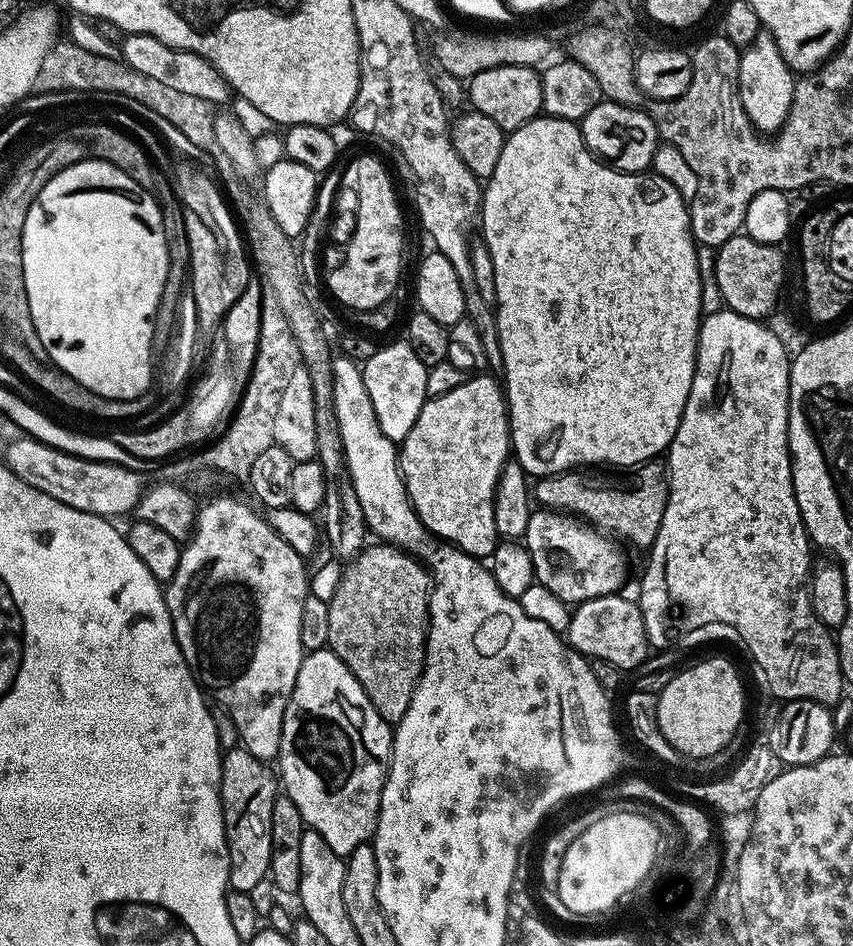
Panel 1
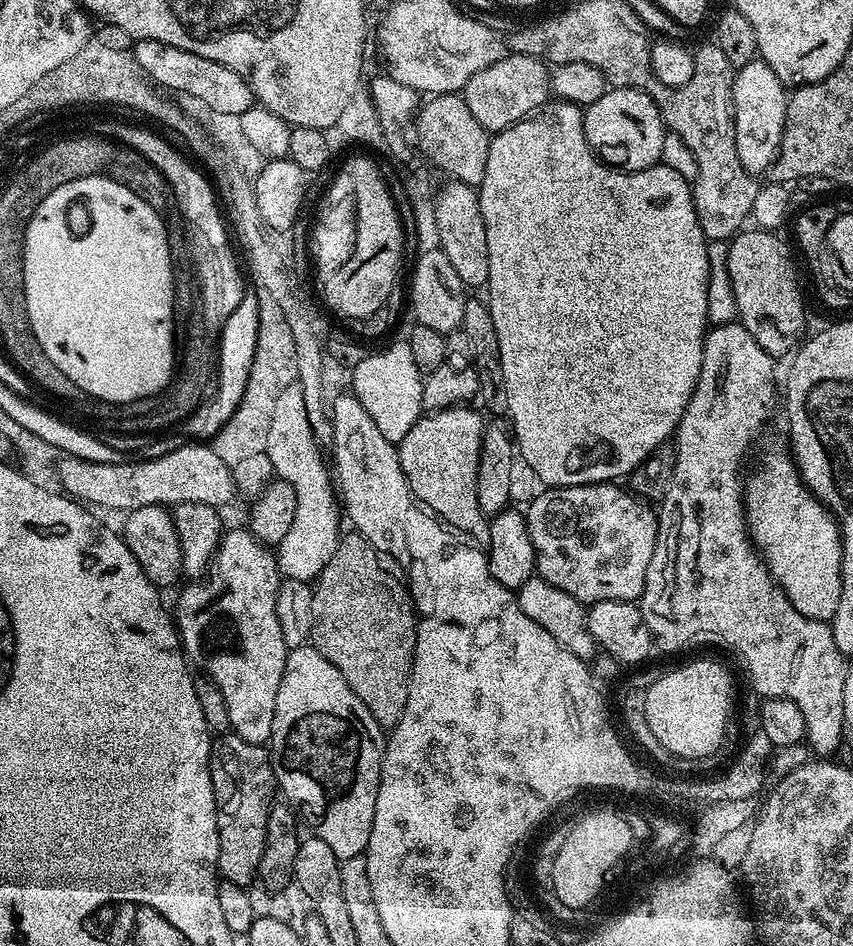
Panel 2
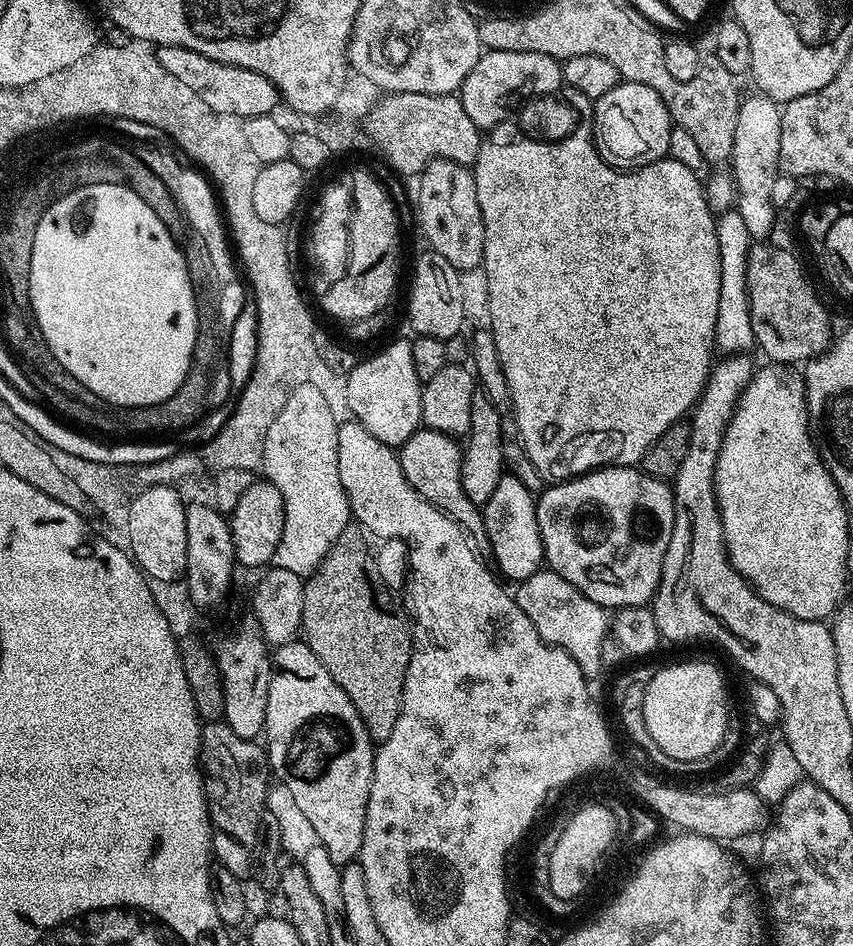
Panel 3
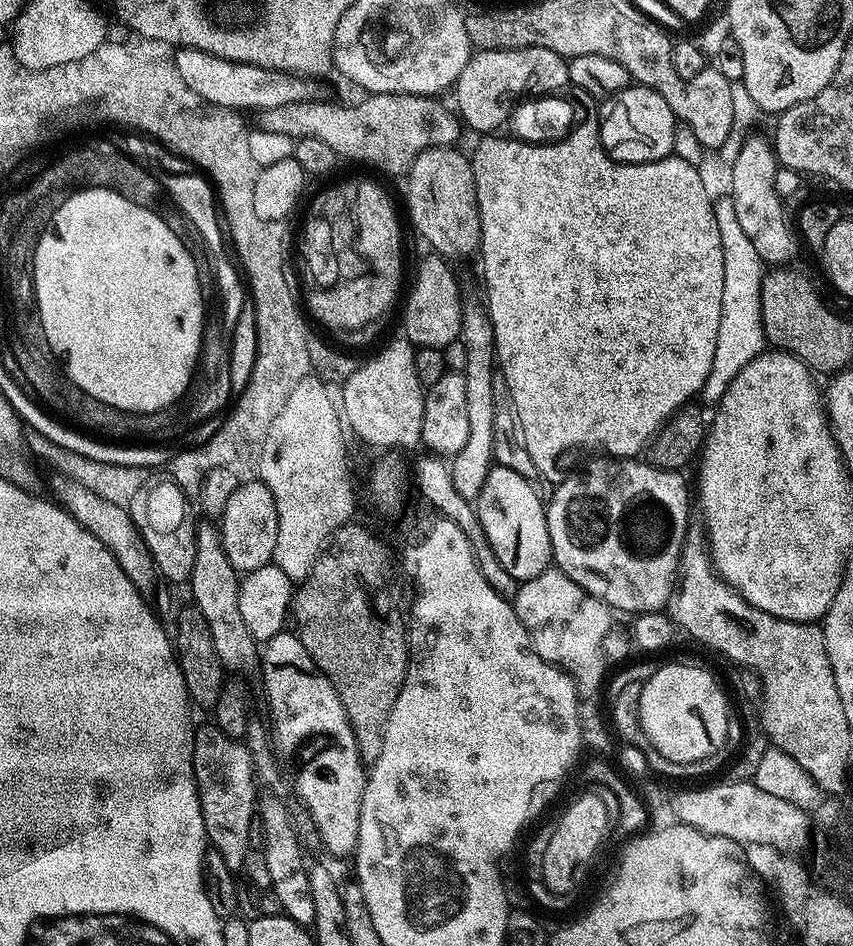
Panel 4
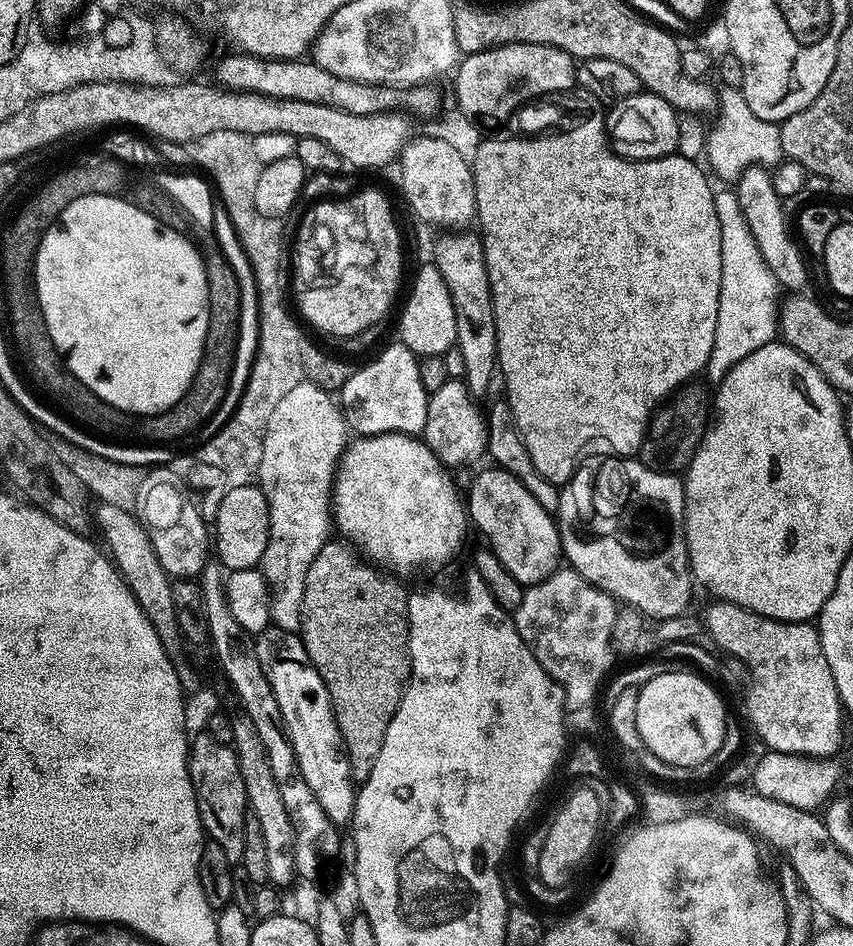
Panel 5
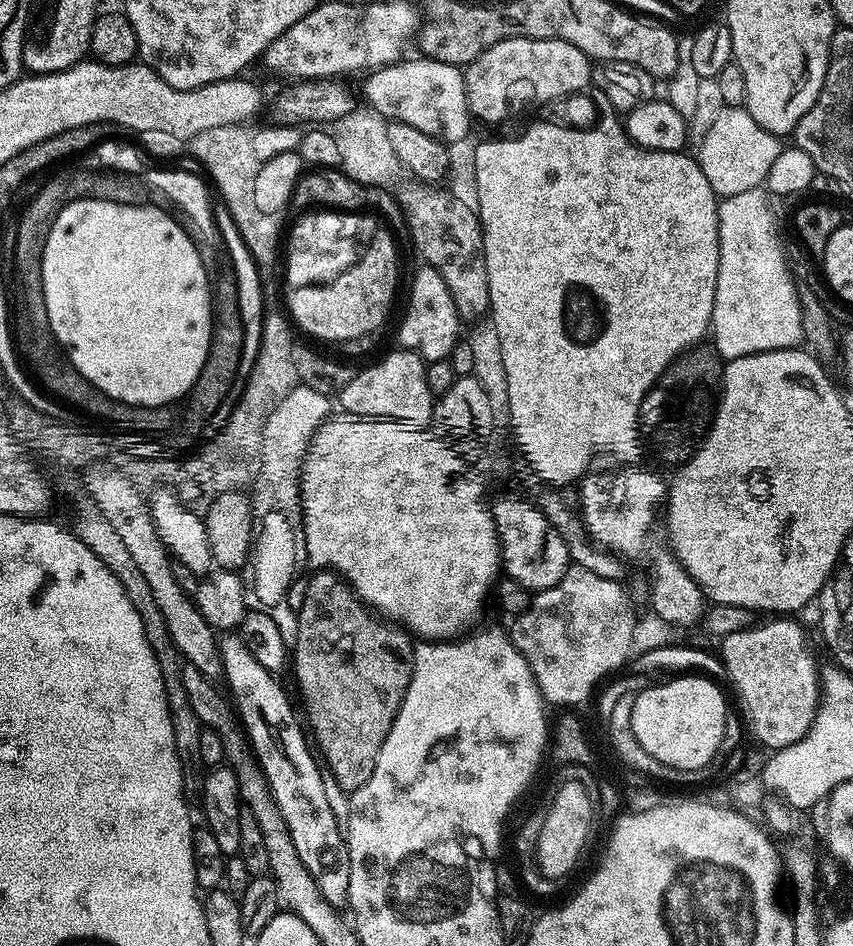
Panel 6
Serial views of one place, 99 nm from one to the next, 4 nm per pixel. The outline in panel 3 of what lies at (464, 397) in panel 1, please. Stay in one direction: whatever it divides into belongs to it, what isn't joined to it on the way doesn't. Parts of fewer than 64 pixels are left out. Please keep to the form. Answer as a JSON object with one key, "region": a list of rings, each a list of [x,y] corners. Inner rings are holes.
{"region":[[[421,427],[406,443],[399,445],[398,455],[404,476],[408,484],[422,494],[438,510],[442,510],[449,518],[455,520],[472,542],[477,554],[485,558],[491,557],[492,547],[486,534],[483,511],[470,498],[466,498],[466,490],[462,490],[462,448],[453,437],[435,432],[433,428]]]}

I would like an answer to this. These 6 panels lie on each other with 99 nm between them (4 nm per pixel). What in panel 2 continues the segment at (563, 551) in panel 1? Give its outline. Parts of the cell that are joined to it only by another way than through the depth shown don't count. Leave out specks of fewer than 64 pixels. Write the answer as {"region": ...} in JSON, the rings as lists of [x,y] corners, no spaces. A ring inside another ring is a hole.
{"region":[[[616,482],[571,488],[552,486],[541,496],[534,497],[532,505],[526,508],[528,533],[536,551],[536,572],[550,582],[550,586],[566,590],[566,594],[585,606],[597,604],[600,600],[639,601],[644,592],[650,558],[654,558],[657,509],[635,491],[620,486]]]}

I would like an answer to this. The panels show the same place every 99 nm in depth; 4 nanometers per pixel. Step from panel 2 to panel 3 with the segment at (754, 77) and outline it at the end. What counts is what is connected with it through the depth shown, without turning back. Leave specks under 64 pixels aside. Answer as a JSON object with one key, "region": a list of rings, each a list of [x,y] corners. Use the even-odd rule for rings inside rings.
{"region":[[[756,92],[754,96],[748,97],[739,103],[734,132],[734,142],[732,143],[732,159],[730,161],[730,171],[736,184],[735,209],[746,223],[746,230],[754,240],[764,240],[773,226],[777,209],[773,206],[771,191],[774,190],[774,182],[780,175],[781,142],[784,139],[784,116],[778,110],[779,105],[769,99],[763,93]]]}

